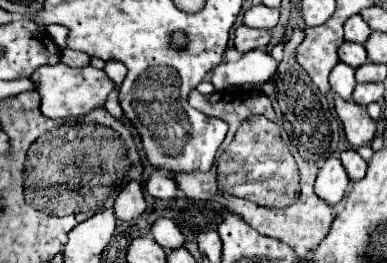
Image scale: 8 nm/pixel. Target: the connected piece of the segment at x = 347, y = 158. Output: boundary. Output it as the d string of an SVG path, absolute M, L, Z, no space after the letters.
M354 150L342 152L342 164L344 164L346 174L348 174L348 178L350 178L352 182L362 180L362 178L366 176L366 166L368 166L368 164L358 156L358 152L354 152Z

